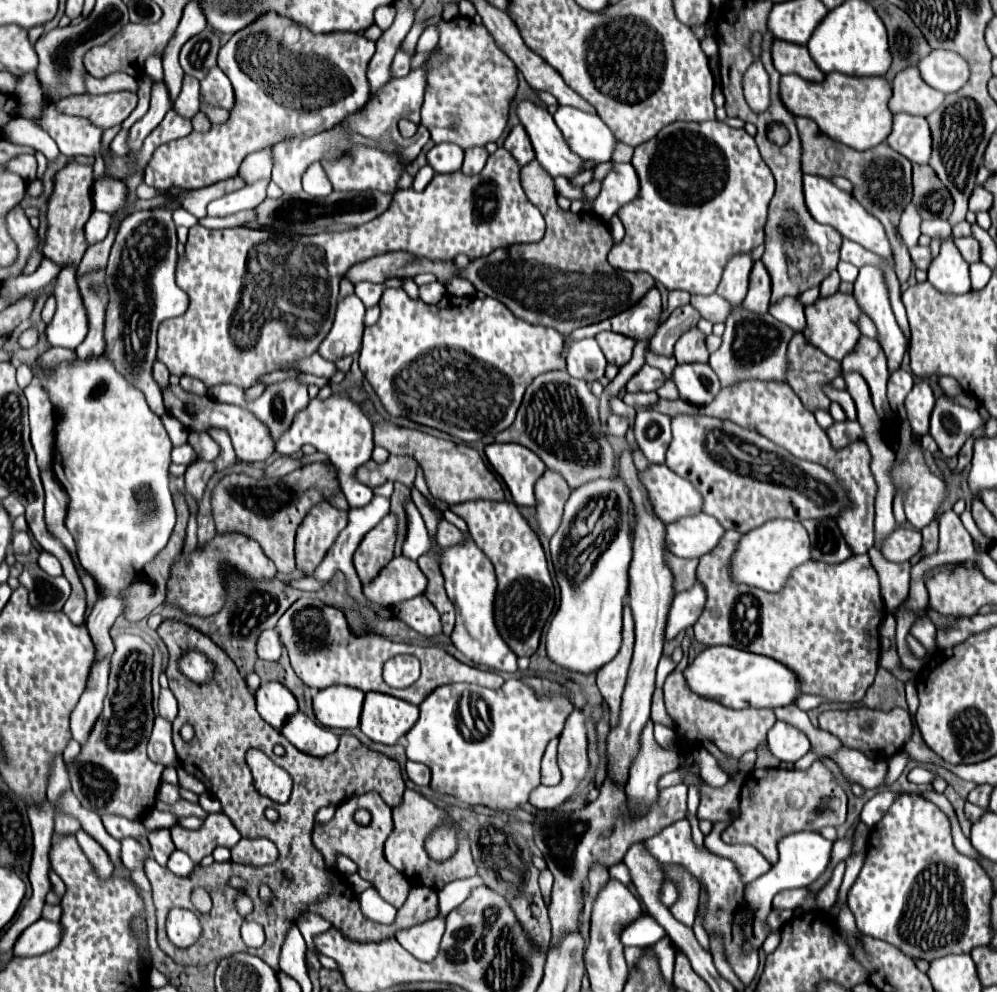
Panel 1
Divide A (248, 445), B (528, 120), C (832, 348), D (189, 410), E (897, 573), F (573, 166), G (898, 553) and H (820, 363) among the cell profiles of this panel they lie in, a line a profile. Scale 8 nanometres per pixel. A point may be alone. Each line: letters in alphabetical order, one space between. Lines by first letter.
A D
B F
C
E
G
H

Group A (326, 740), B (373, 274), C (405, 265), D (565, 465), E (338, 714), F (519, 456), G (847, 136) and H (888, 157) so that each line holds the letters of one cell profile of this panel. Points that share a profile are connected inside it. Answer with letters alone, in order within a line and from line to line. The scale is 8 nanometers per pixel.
A
B C
D
E
F
G
H

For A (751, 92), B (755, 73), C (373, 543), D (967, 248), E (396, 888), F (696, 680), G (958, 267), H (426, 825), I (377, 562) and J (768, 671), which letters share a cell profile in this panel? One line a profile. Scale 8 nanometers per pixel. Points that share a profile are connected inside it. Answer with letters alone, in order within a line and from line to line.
A B
C I
D
E
F J
G
H

